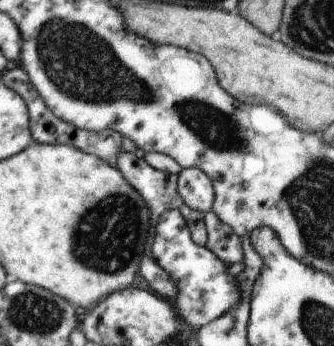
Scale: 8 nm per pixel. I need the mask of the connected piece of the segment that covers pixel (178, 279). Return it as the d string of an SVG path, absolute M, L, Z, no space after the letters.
M176 210L165 211L154 224L154 239L151 240L152 259L162 267L177 288L174 309L178 317L190 327L206 326L208 321L218 318L240 303L240 289L236 276L232 277L226 265L218 261L205 246L194 243L191 230L182 215Z

